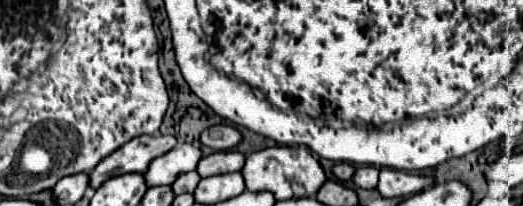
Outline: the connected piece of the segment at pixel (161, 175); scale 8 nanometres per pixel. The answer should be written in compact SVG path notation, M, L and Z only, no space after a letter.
M184 143L178 149L174 147L164 157L158 157L156 161L152 161L152 165L148 167L144 175L148 179L148 187L172 185L178 175L194 171L200 159L202 159L202 151L196 145Z

